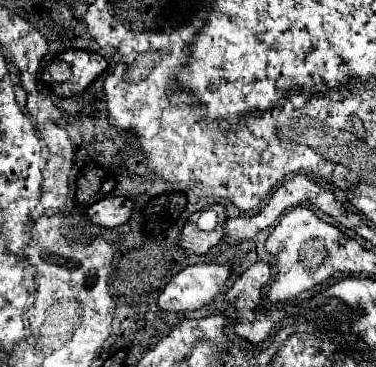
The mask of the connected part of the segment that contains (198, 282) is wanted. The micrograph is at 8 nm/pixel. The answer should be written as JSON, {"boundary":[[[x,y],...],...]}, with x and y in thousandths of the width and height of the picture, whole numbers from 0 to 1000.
{"boundary":[[[527,714],[473,741],[431,790],[420,834],[452,850],[505,850],[553,834],[617,747],[606,714]]]}

